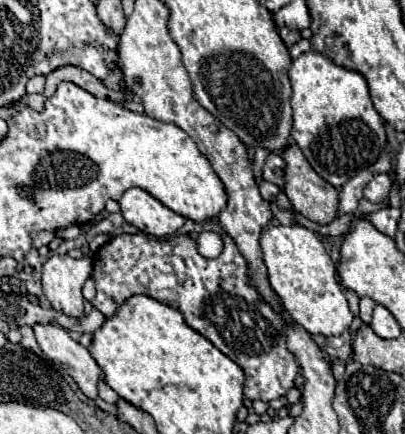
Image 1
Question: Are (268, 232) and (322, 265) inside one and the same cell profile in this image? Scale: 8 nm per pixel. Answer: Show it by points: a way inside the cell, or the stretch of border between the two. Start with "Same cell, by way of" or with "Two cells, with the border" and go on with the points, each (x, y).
Same cell, by way of (277, 261), (299, 265)

